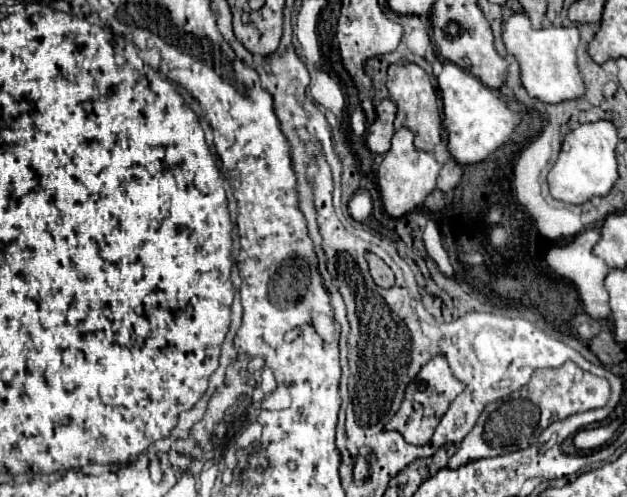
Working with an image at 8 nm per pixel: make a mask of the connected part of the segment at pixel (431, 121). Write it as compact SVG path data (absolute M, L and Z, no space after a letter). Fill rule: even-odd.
M415 63L411 65L391 65L389 67L389 79L387 79L387 89L391 99L397 105L397 119L395 125L407 127L415 133L415 147L427 153L433 153L435 145L443 137L443 119L441 119L441 101L431 85L431 77Z

